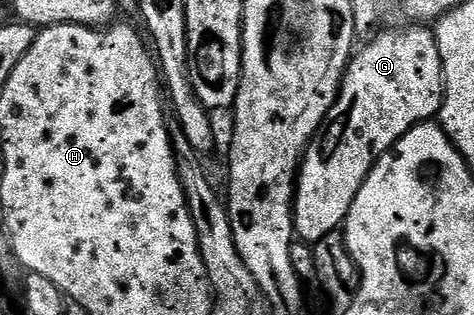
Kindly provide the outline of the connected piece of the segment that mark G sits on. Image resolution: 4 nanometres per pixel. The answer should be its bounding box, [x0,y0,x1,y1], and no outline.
[294,24,442,244]

